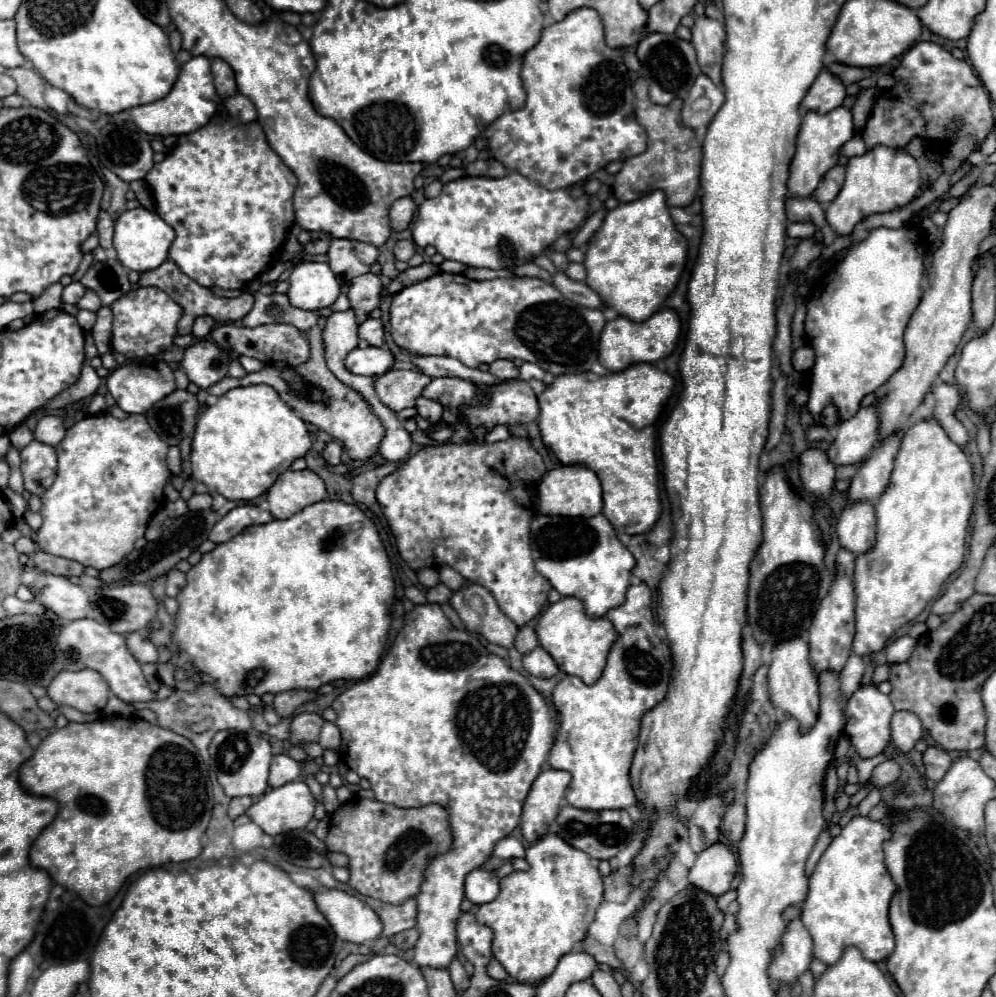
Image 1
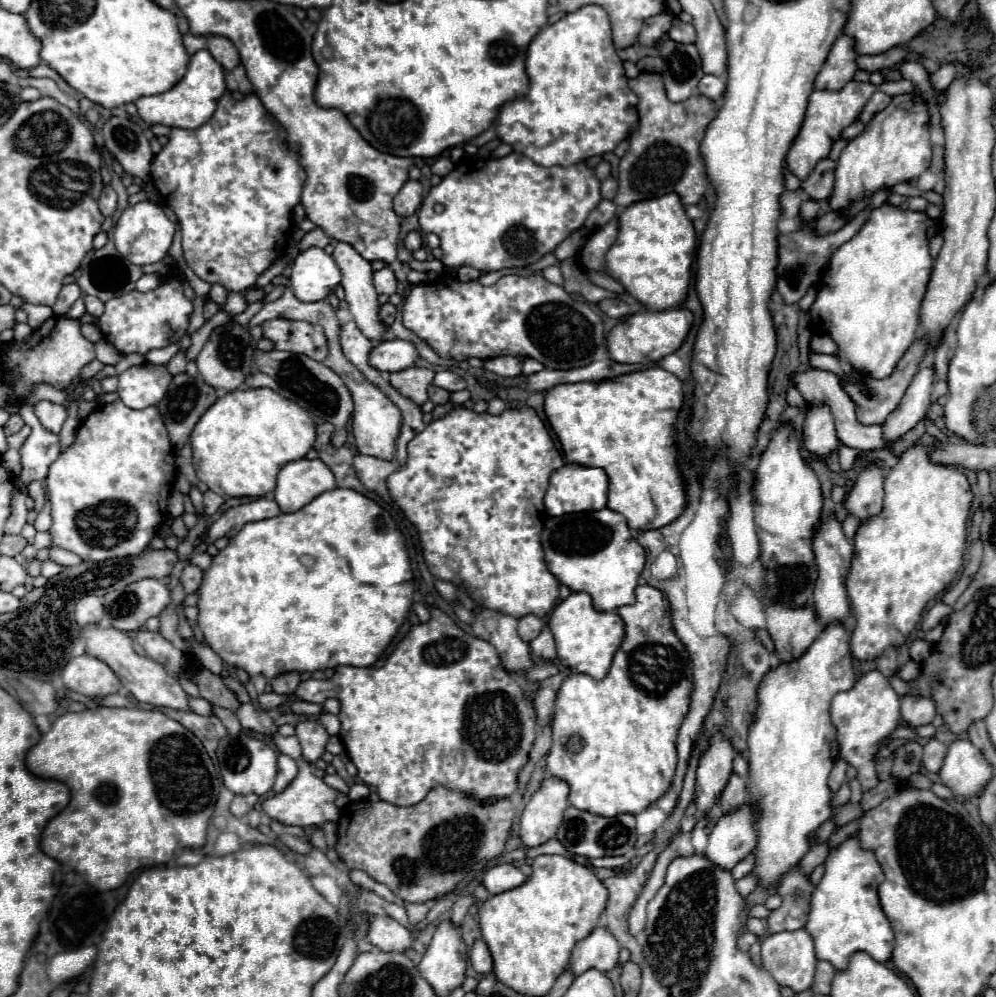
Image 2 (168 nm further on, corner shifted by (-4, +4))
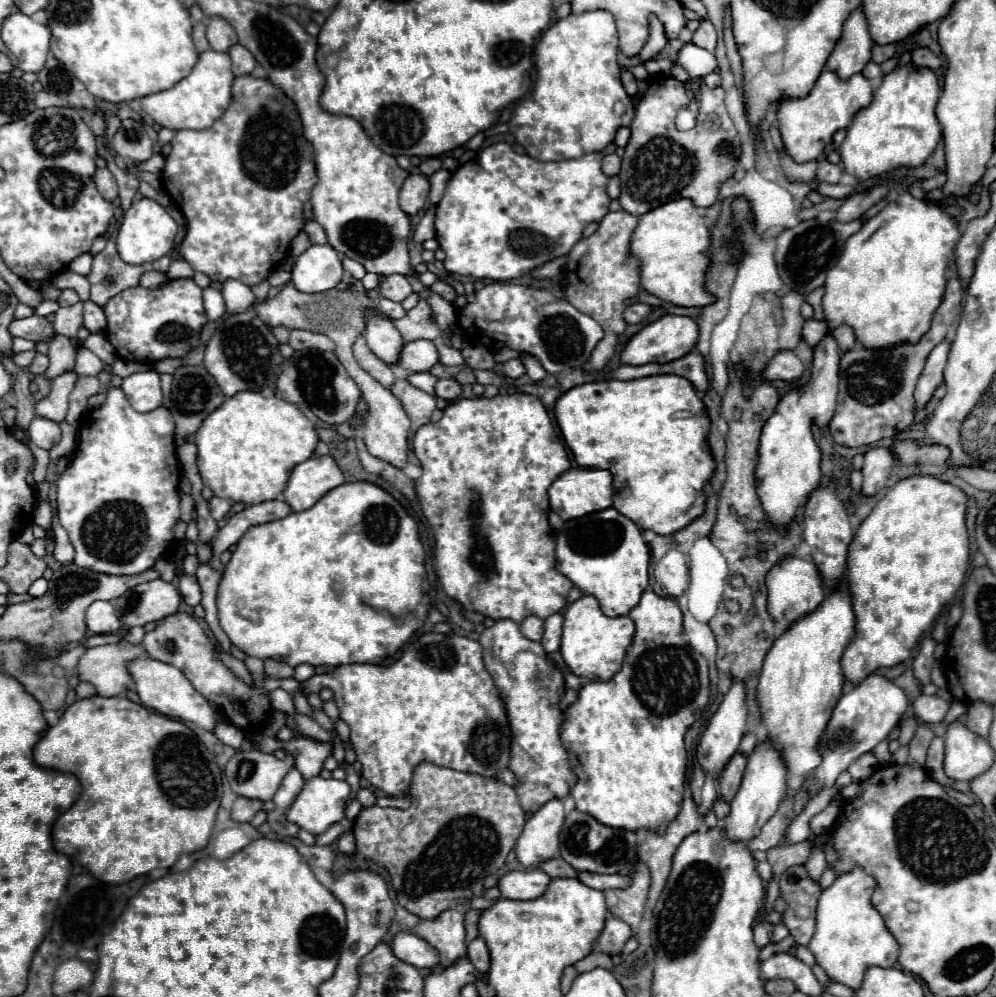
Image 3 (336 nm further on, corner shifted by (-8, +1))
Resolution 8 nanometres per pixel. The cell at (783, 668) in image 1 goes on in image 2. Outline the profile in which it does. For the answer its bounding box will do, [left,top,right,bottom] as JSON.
[767,602,821,662]

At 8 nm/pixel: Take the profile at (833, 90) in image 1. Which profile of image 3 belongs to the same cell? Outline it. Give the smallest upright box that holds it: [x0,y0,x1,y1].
[827,7,873,75]

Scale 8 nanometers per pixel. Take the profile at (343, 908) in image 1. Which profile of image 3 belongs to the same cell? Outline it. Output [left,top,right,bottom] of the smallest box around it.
[391,933,439,969]

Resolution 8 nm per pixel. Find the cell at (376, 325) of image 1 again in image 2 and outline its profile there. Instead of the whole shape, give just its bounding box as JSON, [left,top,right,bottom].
[379,304,397,328]

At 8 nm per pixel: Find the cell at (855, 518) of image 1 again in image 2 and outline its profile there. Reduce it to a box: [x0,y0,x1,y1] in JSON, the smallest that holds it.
[845,466,883,522]

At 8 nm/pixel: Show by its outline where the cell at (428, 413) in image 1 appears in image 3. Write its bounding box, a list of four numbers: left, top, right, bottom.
[435,379,461,401]

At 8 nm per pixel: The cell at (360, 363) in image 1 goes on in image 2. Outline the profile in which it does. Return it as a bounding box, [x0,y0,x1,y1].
[369,340,417,372]

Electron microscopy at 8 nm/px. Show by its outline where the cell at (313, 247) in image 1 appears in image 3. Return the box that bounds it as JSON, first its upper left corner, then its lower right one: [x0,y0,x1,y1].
[305,221,327,245]

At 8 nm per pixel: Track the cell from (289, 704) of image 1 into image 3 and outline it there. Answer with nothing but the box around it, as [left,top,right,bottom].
[265,659,293,679]

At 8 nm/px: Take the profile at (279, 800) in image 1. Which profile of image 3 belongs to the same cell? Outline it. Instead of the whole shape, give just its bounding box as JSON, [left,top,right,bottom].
[285,777,351,835]

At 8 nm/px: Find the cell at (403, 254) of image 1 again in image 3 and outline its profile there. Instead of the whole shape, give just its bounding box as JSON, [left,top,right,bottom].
[413,207,436,243]

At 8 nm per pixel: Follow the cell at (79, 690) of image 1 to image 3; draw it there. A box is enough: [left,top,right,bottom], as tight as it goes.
[79,639,143,697]

